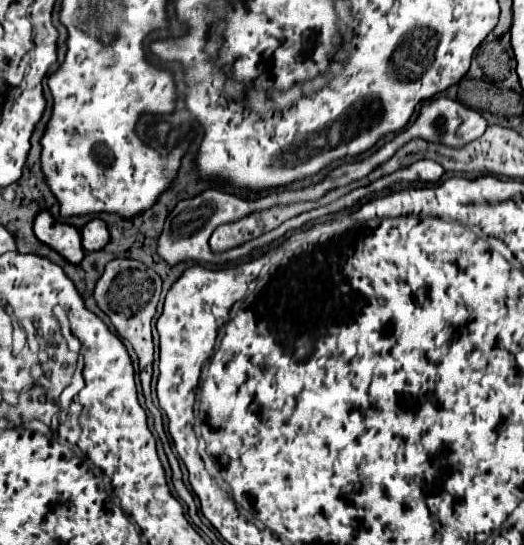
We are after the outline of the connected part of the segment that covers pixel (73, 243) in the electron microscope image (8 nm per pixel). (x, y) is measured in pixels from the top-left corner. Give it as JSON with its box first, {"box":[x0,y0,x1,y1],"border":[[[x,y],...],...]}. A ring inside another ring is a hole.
{"box":[33,211,85,265],"border":[[[41,211],[33,225],[35,237],[55,249],[59,255],[63,255],[71,265],[79,265],[85,257],[83,245],[81,245],[81,233],[71,225],[61,225],[57,219],[53,219],[47,211]]]}

